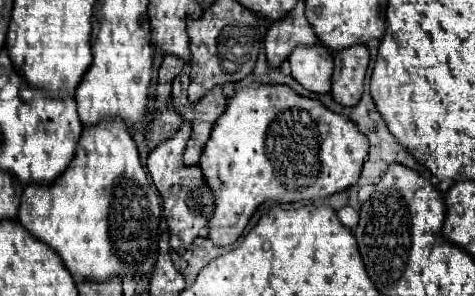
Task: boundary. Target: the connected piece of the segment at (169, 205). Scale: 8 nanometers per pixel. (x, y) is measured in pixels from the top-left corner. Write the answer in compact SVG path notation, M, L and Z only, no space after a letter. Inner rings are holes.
M183 123L183 127L179 129L177 135L163 141L163 145L153 149L147 157L147 171L163 199L163 215L167 219L171 247L179 255L183 255L189 249L193 239L199 235L199 231L209 223L209 219L213 215L213 193L207 187L199 165L195 165L195 167L183 165L183 151L185 151L189 137L191 137L191 125Z

